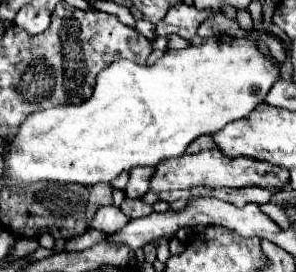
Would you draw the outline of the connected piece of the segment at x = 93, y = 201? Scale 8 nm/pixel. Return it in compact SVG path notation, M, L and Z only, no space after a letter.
M94 184L90 188L90 198L88 198L88 206L86 206L86 226L90 230L90 220L96 214L96 208L100 206L110 206L112 202L112 186L110 184Z

